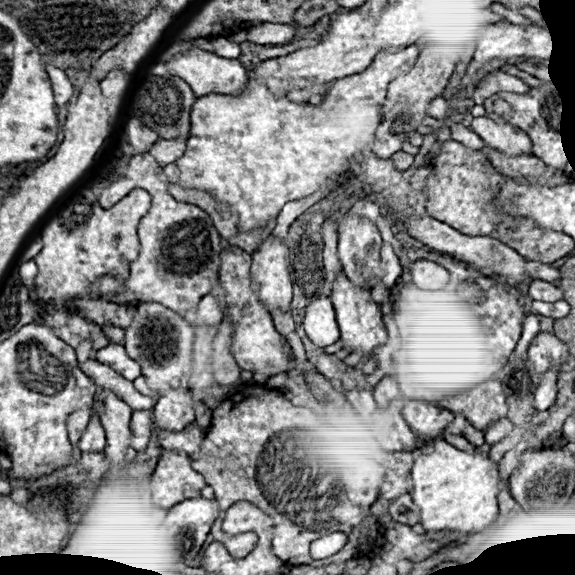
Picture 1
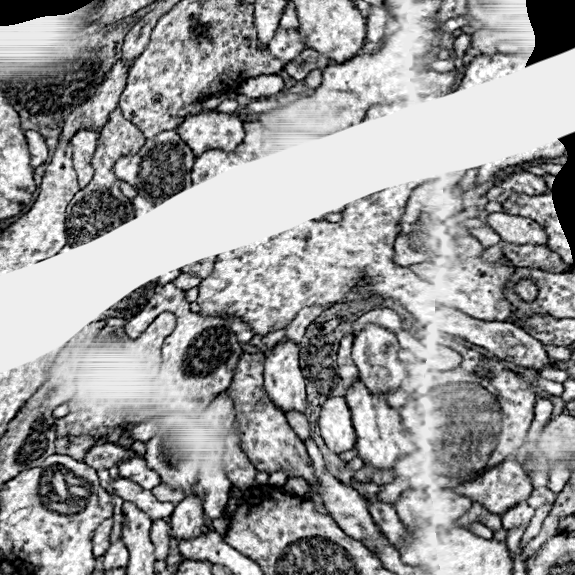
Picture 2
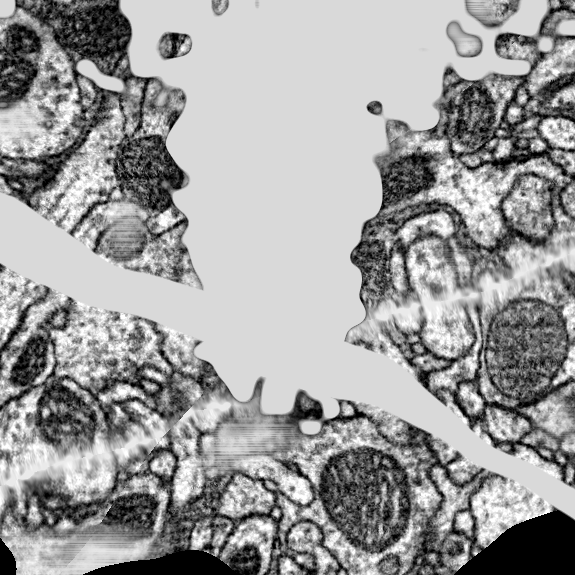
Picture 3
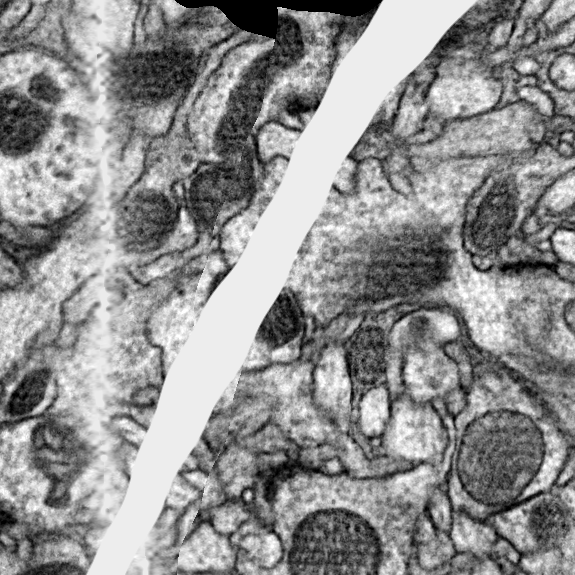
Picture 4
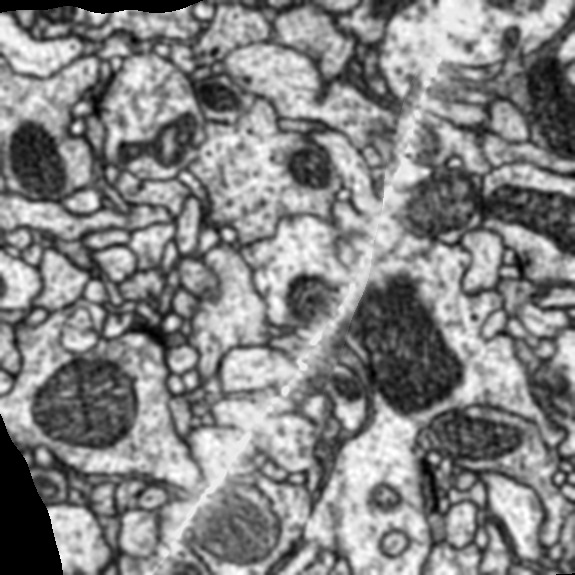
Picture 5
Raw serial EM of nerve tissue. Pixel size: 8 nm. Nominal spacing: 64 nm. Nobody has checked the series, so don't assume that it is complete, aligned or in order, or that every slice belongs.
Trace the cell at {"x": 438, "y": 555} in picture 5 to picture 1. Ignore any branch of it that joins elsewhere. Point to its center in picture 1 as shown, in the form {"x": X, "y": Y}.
{"x": 551, "y": 115}

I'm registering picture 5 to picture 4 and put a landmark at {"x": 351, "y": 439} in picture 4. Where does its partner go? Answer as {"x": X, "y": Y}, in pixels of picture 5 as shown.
{"x": 206, "y": 396}

